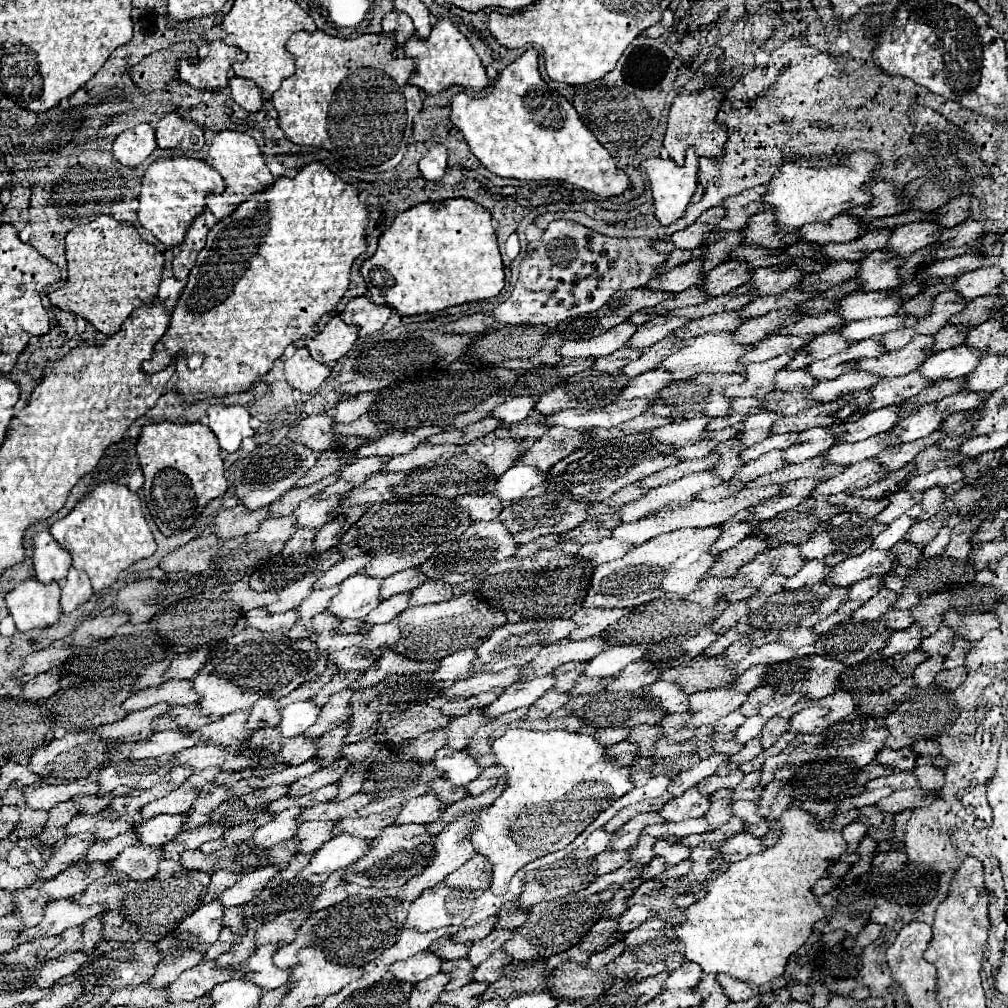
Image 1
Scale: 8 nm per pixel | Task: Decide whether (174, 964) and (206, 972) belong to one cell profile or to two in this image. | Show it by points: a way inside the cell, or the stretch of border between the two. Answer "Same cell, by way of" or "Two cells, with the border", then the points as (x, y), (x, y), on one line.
Two cells, with the border (168, 986), (170, 984), (173, 984), (185, 971), (192, 969), (194, 966), (197, 967), (197, 965), (200, 965), (204, 960)

